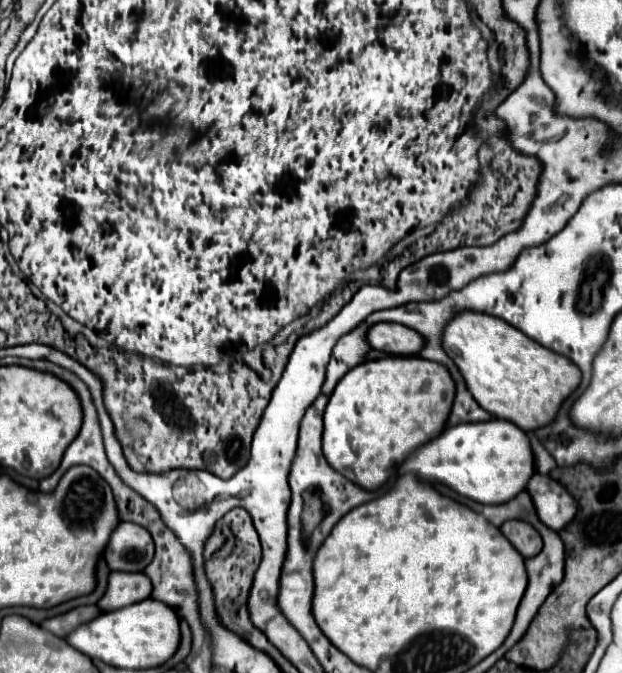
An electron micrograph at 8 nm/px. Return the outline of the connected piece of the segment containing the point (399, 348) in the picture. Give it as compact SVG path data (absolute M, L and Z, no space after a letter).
M378 323L368 331L368 343L372 349L390 355L418 355L424 339L418 331L402 327L398 323Z

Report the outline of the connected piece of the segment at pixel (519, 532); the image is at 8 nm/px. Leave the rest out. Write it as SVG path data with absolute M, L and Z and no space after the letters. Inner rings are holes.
M518 519L506 521L506 523L502 523L500 531L504 533L504 537L524 557L534 557L538 551L542 551L542 537L540 537L540 533L532 525L524 523L524 521L518 521Z

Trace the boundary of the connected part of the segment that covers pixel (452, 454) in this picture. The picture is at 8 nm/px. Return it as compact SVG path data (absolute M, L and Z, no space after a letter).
M490 419L484 423L460 423L456 427L448 427L440 437L416 449L400 467L400 473L414 473L426 483L444 483L458 491L464 497L470 497L478 503L502 503L516 497L526 489L526 481L534 475L534 457L530 449L528 435L506 419Z

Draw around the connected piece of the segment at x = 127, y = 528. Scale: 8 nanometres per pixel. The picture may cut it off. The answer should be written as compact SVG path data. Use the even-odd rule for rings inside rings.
M122 523L110 537L104 559L112 571L144 571L154 557L154 541L148 529L134 523Z

